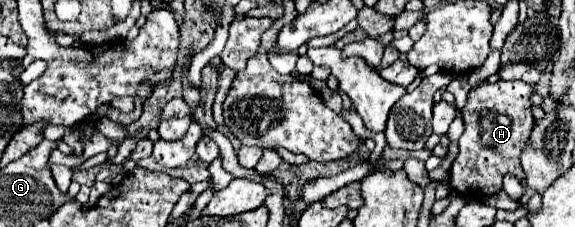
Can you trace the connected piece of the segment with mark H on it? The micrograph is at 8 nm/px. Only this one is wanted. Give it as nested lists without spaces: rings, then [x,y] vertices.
[[[498,81],[494,85],[484,83],[478,85],[476,89],[470,91],[466,105],[460,109],[462,119],[464,119],[464,135],[460,137],[460,153],[452,163],[450,169],[450,185],[456,191],[476,191],[476,195],[488,195],[488,191],[500,191],[502,189],[502,177],[504,175],[514,175],[514,177],[524,177],[522,165],[520,165],[520,155],[524,147],[530,143],[530,133],[534,127],[534,117],[532,117],[532,93],[534,85],[522,83],[522,81]]]

